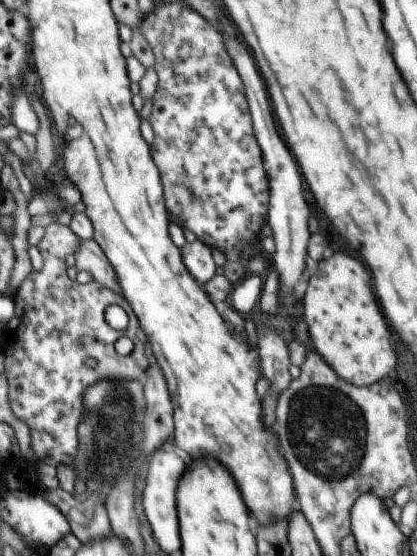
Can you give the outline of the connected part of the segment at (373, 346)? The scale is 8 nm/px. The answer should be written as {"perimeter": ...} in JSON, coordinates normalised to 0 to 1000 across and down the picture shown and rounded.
{"perimeter":[[[811,451],[791,466],[777,466],[729,514],[727,574],[753,613],[758,631],[832,687],[851,694],[880,694],[930,674],[950,642],[935,624],[935,599],[921,570],[897,541],[882,487],[830,455]]]}

